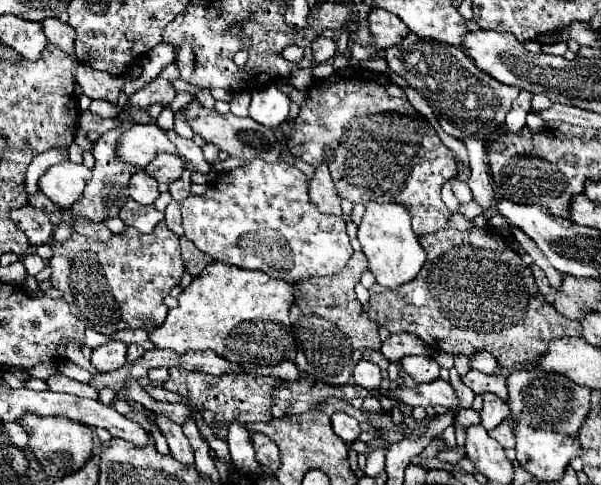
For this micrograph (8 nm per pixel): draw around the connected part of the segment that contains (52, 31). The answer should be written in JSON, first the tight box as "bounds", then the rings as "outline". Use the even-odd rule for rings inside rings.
{"bounds":[43,18,75,56],"outline":[[[49,18],[43,20],[43,32],[47,36],[47,40],[61,48],[63,52],[67,52],[69,56],[73,56],[73,42],[75,42],[75,32],[67,22],[61,22],[59,18]]]}

